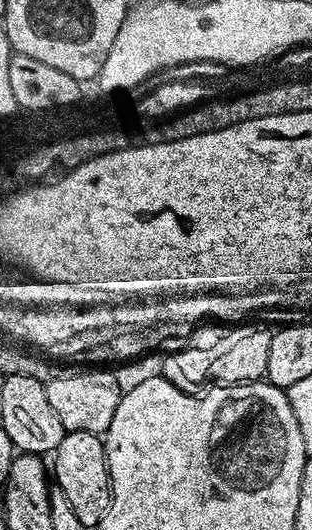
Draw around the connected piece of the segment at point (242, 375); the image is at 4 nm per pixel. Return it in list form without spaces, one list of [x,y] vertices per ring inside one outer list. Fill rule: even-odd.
[[[251,324],[242,325],[234,334],[225,334],[218,342],[213,342],[210,346],[193,346],[190,350],[181,350],[178,354],[173,354],[165,362],[165,370],[163,376],[171,384],[175,384],[175,388],[179,388],[188,394],[197,394],[199,388],[197,386],[208,387],[210,384],[252,384],[262,381],[267,375],[267,358],[271,356],[271,342],[273,340],[274,331],[268,330],[265,326],[249,326]]]

